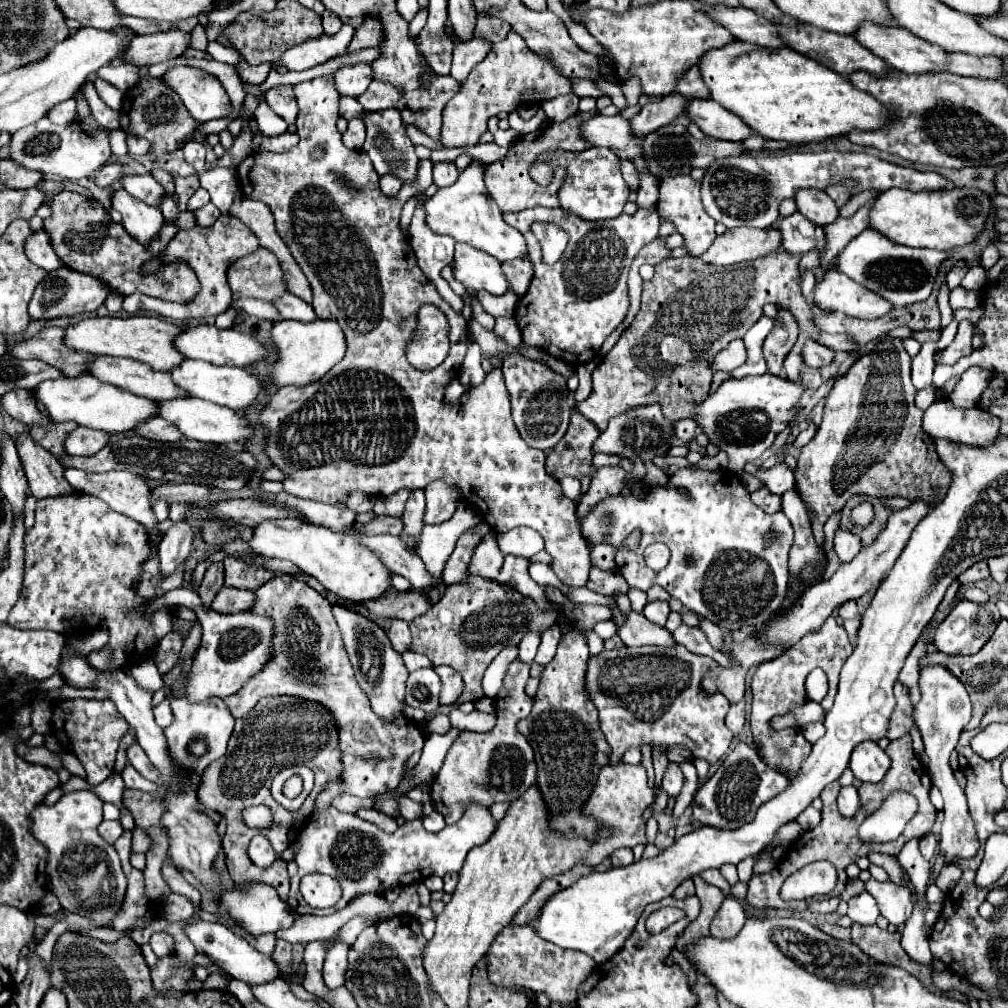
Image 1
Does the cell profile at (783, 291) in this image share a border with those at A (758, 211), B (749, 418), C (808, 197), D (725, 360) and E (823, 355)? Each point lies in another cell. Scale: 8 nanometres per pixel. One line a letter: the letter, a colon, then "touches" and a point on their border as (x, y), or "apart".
A: apart
B: touches (695, 400)
C: apart
D: touches (721, 350)
E: touches (824, 344)

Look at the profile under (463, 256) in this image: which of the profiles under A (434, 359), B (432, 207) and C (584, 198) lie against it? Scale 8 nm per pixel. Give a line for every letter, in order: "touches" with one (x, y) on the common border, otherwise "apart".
A: apart
B: touches (480, 250)
C: apart

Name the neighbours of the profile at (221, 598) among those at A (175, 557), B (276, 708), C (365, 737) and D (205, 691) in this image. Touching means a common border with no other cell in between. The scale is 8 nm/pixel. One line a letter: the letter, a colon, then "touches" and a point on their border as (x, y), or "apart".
A: apart
B: apart
C: touches (254, 601)
D: touches (226, 613)

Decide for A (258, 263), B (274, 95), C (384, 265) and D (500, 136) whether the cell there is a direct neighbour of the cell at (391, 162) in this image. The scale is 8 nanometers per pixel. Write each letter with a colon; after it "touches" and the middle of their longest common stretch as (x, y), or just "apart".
A: apart
B: apart
C: touches (415, 173)
D: apart

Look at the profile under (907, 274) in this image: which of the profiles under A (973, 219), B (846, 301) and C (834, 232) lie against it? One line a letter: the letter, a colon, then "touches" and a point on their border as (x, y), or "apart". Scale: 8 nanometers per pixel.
A: touches (905, 244)
B: touches (865, 287)
C: touches (849, 242)

